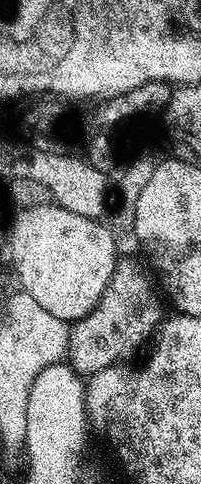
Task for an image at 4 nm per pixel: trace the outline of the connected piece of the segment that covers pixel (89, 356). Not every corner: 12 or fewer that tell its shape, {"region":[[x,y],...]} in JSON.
{"region":[[119,258],[70,327],[79,375],[130,361],[163,322],[159,292]]}

